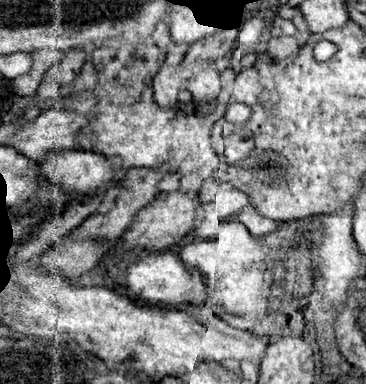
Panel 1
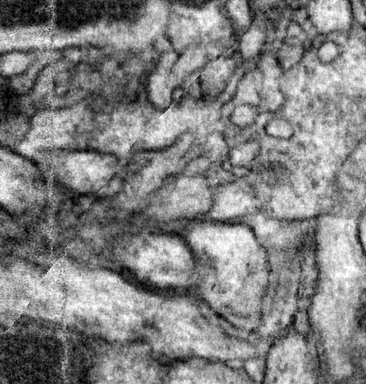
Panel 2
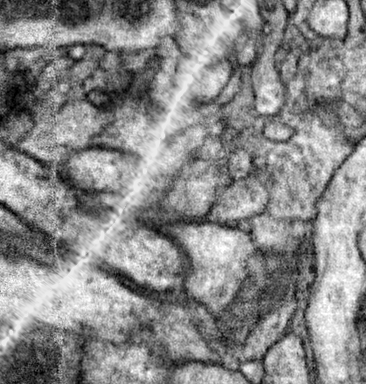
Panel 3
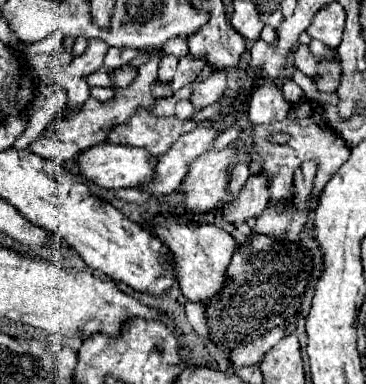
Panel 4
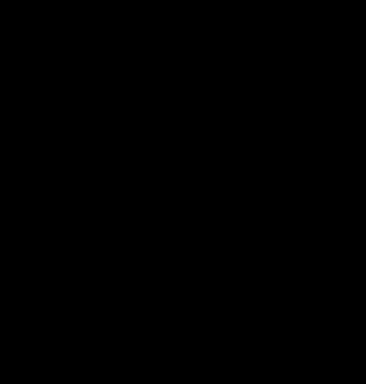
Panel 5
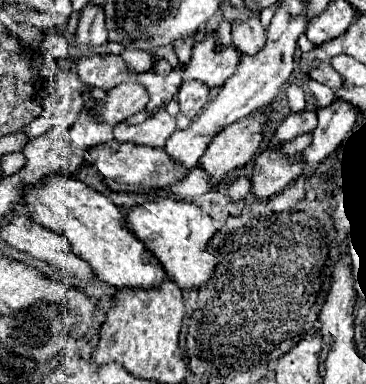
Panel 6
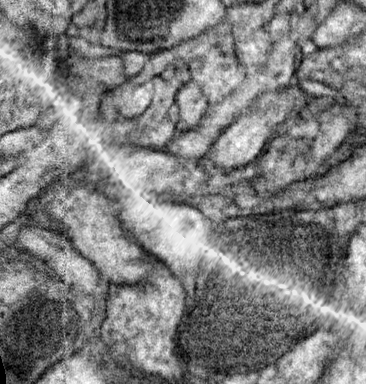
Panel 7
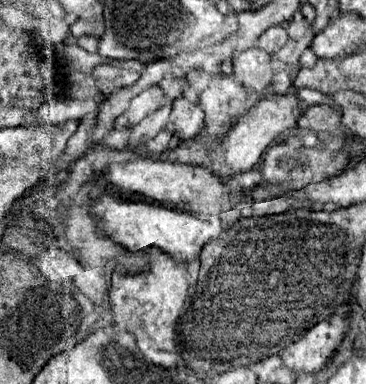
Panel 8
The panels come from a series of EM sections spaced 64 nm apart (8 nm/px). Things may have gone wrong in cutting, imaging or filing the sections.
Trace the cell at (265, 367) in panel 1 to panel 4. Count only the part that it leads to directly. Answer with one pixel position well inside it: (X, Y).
(284, 378)

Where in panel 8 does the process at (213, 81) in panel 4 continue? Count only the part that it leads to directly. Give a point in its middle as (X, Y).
(188, 119)

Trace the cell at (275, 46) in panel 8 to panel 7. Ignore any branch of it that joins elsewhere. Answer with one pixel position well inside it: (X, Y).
(281, 23)

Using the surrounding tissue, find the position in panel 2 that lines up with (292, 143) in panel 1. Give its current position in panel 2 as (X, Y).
(296, 144)

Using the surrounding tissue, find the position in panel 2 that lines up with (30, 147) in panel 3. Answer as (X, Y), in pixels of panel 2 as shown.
(27, 150)

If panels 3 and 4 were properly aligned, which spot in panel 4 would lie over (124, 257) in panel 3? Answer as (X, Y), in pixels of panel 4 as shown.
(121, 262)

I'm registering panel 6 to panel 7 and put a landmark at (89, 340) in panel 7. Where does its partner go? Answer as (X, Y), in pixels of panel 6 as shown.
(90, 342)

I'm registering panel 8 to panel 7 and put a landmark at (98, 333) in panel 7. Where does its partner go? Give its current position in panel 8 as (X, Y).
(101, 325)

